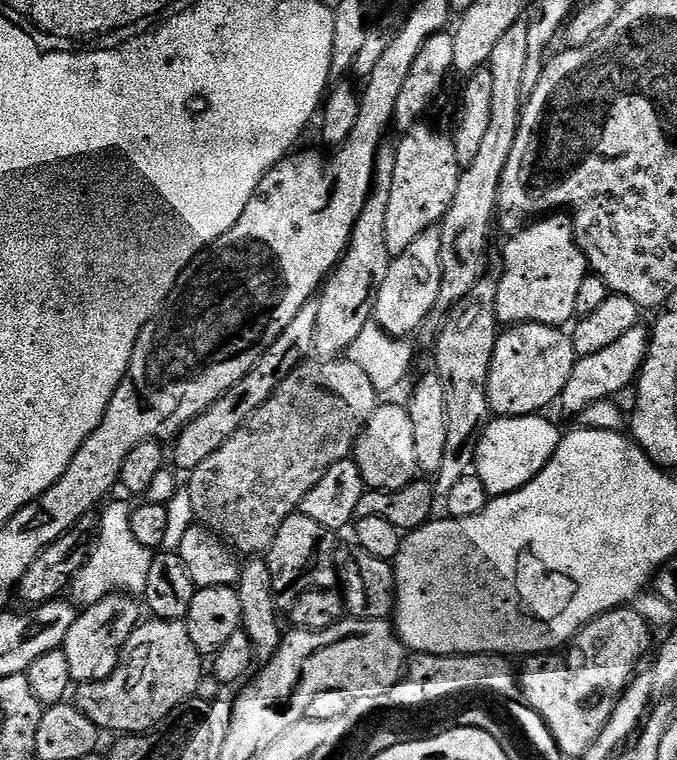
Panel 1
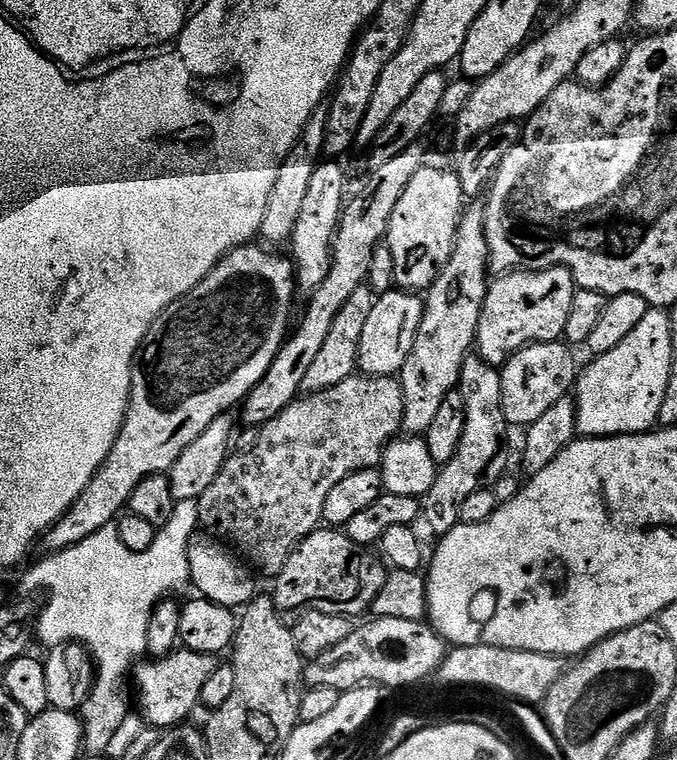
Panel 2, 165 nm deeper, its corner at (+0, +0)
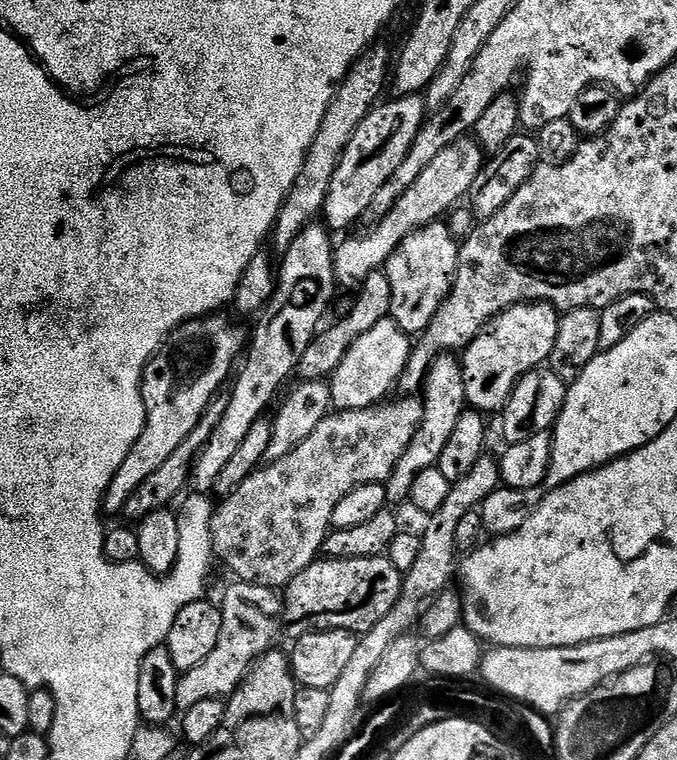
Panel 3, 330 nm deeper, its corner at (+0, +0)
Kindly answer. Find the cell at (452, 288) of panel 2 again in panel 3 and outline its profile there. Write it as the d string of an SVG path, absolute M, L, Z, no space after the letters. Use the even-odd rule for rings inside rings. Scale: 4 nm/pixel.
M442 355L432 363L428 377L424 379L422 399L424 401L422 426L418 434L414 434L414 442L410 442L410 446L406 448L406 454L402 454L394 474L388 479L386 485L388 499L393 505L405 503L418 476L424 470L430 470L439 465L442 450L446 450L446 442L450 442L450 436L454 434L454 426L458 426L458 418L462 418L466 410L468 399L464 370L461 361L455 355Z

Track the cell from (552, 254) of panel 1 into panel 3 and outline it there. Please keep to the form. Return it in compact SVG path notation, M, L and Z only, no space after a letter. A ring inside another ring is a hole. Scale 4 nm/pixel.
M538 303L516 304L490 321L462 352L467 407L481 414L503 413L516 383L551 357L560 318L551 304Z

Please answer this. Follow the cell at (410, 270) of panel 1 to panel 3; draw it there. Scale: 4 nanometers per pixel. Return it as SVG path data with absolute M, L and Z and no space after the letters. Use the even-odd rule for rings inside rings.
M392 319L378 322L378 326L374 326L374 330L368 330L362 338L358 338L358 342L354 344L346 354L346 358L342 360L342 366L330 378L332 385L332 407L341 412L349 412L350 410L358 410L359 408L373 407L385 399L384 396L391 388L395 389L400 383L400 375L406 366L406 362L412 353L413 341L410 339L409 333L404 332Z

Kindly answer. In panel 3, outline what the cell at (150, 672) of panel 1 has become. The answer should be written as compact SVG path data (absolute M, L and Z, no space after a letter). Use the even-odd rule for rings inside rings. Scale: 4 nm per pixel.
M243 582L233 583L233 588L224 596L222 603L222 634L218 634L218 646L198 666L181 675L178 682L177 709L187 710L198 702L231 698L240 689L240 683L248 677L253 664L273 647L276 640L278 620L263 612L256 604L277 603L278 596L273 589L254 586Z

